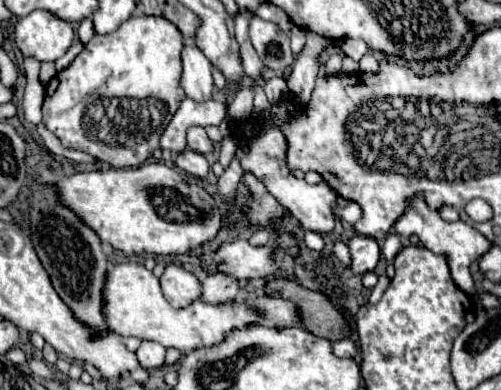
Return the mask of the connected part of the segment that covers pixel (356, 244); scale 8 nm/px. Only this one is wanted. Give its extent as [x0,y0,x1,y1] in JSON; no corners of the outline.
[349,235,379,275]

